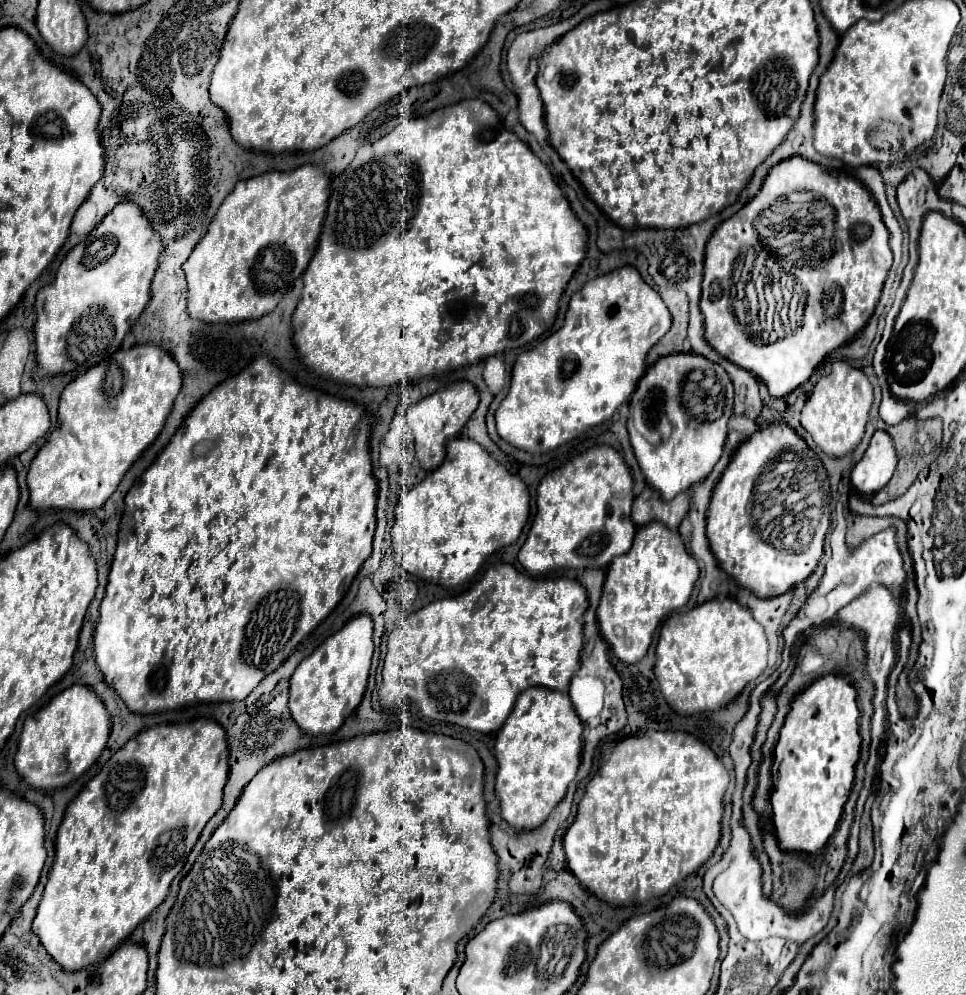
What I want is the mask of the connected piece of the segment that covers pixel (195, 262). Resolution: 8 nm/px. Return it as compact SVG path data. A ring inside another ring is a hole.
M302 165L294 171L270 171L260 177L238 181L232 195L220 205L216 219L208 225L198 247L182 265L188 281L188 315L206 323L236 323L270 313L308 267L316 251L328 199L330 179L316 165Z

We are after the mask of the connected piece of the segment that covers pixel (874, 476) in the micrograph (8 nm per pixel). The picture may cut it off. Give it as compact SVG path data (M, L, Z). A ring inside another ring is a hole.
M876 431L864 457L852 469L852 485L862 495L874 495L892 477L898 463L898 455L892 437L886 431Z

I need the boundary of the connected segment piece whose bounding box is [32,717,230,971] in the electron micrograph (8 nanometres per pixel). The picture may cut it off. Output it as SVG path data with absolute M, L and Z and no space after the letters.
M196 719L190 723L170 723L170 725L154 725L150 729L140 731L134 735L122 749L118 749L112 759L102 767L102 771L78 793L78 797L66 807L64 821L58 829L56 839L56 859L48 875L48 883L44 887L44 895L36 913L36 919L32 923L32 931L40 937L40 943L48 951L48 955L66 971L78 971L84 969L96 961L104 961L168 895L172 879L178 875L178 871L184 867L186 857L190 855L196 839L200 837L204 825L212 819L212 815L222 805L222 789L228 781L228 743L226 743L226 731L216 723L214 719Z

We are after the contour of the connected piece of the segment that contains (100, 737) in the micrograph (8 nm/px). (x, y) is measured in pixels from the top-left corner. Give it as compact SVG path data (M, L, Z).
M72 685L56 695L38 717L26 719L14 765L26 783L36 789L66 787L72 777L82 775L96 763L108 743L108 731L110 719L102 699L90 687Z

